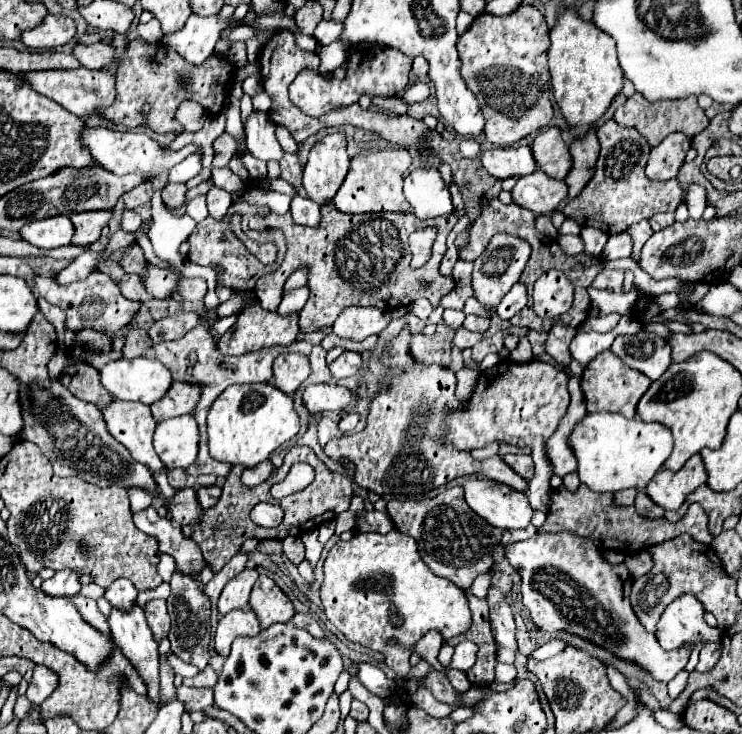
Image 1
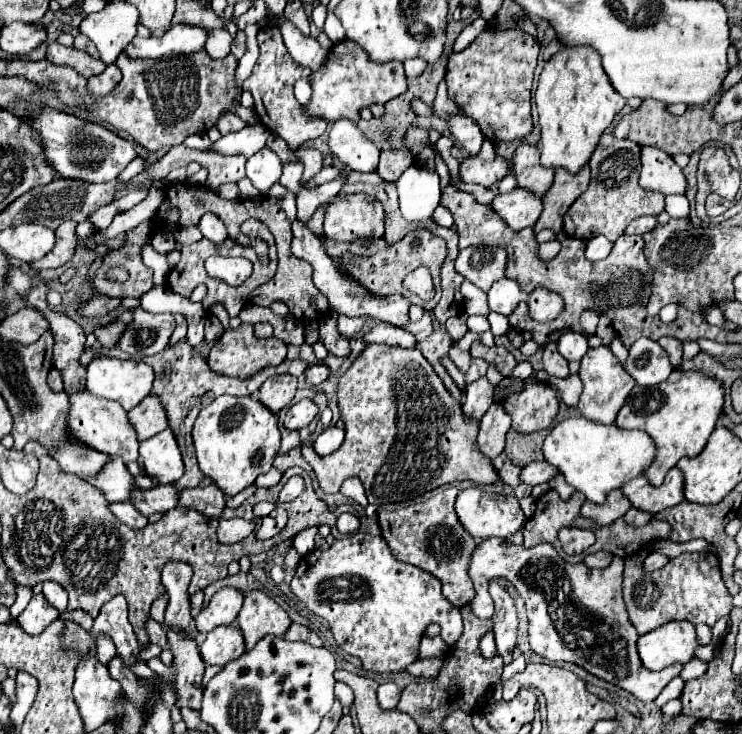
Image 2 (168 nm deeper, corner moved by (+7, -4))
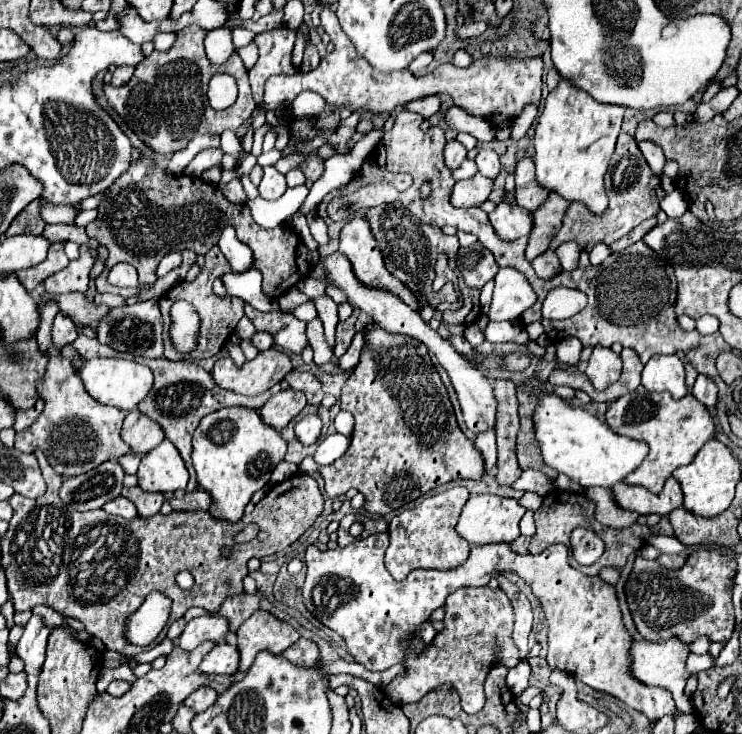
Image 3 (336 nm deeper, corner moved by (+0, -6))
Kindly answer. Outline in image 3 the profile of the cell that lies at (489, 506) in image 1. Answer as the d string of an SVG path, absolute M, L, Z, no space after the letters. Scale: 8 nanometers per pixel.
M471 495L459 515L455 531L471 545L513 543L519 537L519 521L523 515L525 509L515 499L505 499L497 495Z

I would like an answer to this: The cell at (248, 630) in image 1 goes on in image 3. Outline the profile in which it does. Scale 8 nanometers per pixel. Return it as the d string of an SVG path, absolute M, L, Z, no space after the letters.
M217 643L201 661L199 671L205 675L233 675L239 665L239 651L235 645Z

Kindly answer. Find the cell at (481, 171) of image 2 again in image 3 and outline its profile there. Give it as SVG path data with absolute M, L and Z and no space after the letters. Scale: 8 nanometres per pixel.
M479 173L471 179L457 181L451 189L451 205L455 205L455 207L479 207L483 201L487 201L491 187L493 187L493 181L485 179Z

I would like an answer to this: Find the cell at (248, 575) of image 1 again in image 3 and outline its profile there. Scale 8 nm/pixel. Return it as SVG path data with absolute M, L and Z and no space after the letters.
M209 615L209 617L197 617L191 619L183 631L183 635L179 637L179 647L183 651L191 651L197 645L201 645L203 641L211 639L211 641L221 641L227 635L227 621L219 615Z

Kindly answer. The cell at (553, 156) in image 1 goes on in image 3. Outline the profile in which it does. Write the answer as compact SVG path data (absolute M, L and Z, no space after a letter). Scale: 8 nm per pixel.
M525 157L517 161L515 169L515 203L527 211L535 211L539 205L545 203L549 191L543 191L535 183L535 165L533 159Z

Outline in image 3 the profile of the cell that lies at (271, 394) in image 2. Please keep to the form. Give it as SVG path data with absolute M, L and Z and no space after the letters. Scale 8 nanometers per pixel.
M285 389L277 395L273 395L259 411L263 423L267 423L269 427L275 427L275 429L283 429L295 415L301 413L301 409L307 405L307 399L303 393L299 391L291 391L291 389Z

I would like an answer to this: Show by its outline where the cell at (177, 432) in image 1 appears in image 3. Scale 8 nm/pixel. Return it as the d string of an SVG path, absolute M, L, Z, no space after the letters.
M163 439L141 459L137 481L143 491L175 493L177 489L185 489L189 481L189 471L173 443L169 439Z

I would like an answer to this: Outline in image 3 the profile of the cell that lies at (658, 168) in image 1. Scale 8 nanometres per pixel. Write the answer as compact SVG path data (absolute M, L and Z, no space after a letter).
M641 141L641 143L639 143L639 149L641 149L643 157L647 159L649 167L653 169L653 173L655 173L655 175L663 175L663 173L661 173L661 171L663 171L663 165L665 165L663 149L661 149L657 143L653 143L653 141Z

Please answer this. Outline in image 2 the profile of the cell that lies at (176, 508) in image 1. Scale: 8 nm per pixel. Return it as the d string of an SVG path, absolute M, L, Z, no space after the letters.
M156 485L148 491L140 489L140 493L132 497L132 503L144 517L150 517L152 513L166 513L178 505L178 491L174 485Z

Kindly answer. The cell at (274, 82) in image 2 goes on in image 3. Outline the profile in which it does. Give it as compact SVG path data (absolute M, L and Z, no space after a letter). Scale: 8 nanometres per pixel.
M285 27L255 37L255 45L259 47L259 61L249 71L249 79L257 103L261 103L263 85L271 75L279 75L279 73L293 75L293 67L291 67L293 43L295 43L295 33Z

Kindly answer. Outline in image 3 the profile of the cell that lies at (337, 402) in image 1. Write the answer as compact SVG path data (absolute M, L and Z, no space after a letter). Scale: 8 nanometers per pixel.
M307 415L295 425L295 435L303 445L313 445L321 437L321 419L317 415Z

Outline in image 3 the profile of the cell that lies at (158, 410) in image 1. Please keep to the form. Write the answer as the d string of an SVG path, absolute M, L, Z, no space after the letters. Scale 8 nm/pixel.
M131 411L123 421L121 439L131 447L133 453L149 453L163 441L163 437L163 429L155 421L147 419L147 415L139 415L139 411Z

